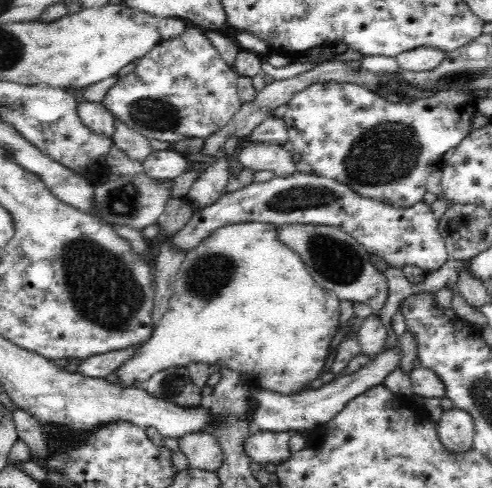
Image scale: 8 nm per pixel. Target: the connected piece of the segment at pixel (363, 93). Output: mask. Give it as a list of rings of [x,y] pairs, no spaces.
[[[326,82],[310,84],[306,86],[304,90],[297,92],[286,104],[287,110],[283,116],[283,121],[286,123],[288,140],[293,144],[292,154],[298,154],[302,162],[310,164],[315,174],[326,177],[328,179],[334,179],[336,182],[340,182],[352,189],[352,191],[358,193],[358,195],[372,200],[378,200],[392,205],[396,208],[410,208],[423,201],[423,196],[426,194],[426,181],[430,172],[434,172],[436,169],[440,169],[442,163],[442,157],[450,148],[458,146],[458,142],[465,136],[468,136],[470,118],[472,114],[476,112],[475,100],[470,93],[466,91],[454,91],[454,90],[439,90],[436,91],[436,96],[432,98],[419,98],[415,99],[411,103],[397,103],[393,104],[386,99],[379,97],[378,95],[370,92],[363,86],[352,83],[337,83]]]

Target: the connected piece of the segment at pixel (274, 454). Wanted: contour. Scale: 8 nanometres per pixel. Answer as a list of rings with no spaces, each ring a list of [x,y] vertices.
[[[254,430],[245,440],[247,455],[254,464],[282,464],[292,454],[288,440],[293,433]]]

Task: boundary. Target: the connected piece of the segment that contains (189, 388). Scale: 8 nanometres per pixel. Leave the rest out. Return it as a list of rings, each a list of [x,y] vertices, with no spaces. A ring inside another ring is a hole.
[[[170,367],[153,374],[145,383],[146,392],[155,398],[174,403],[186,408],[201,406],[201,395],[199,386],[196,386],[189,375],[187,367]]]

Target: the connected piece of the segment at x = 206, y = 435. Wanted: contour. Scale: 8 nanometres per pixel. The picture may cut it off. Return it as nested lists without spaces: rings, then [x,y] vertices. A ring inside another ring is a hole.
[[[195,432],[179,438],[180,448],[189,460],[189,466],[217,471],[222,464],[222,447],[211,432]]]

